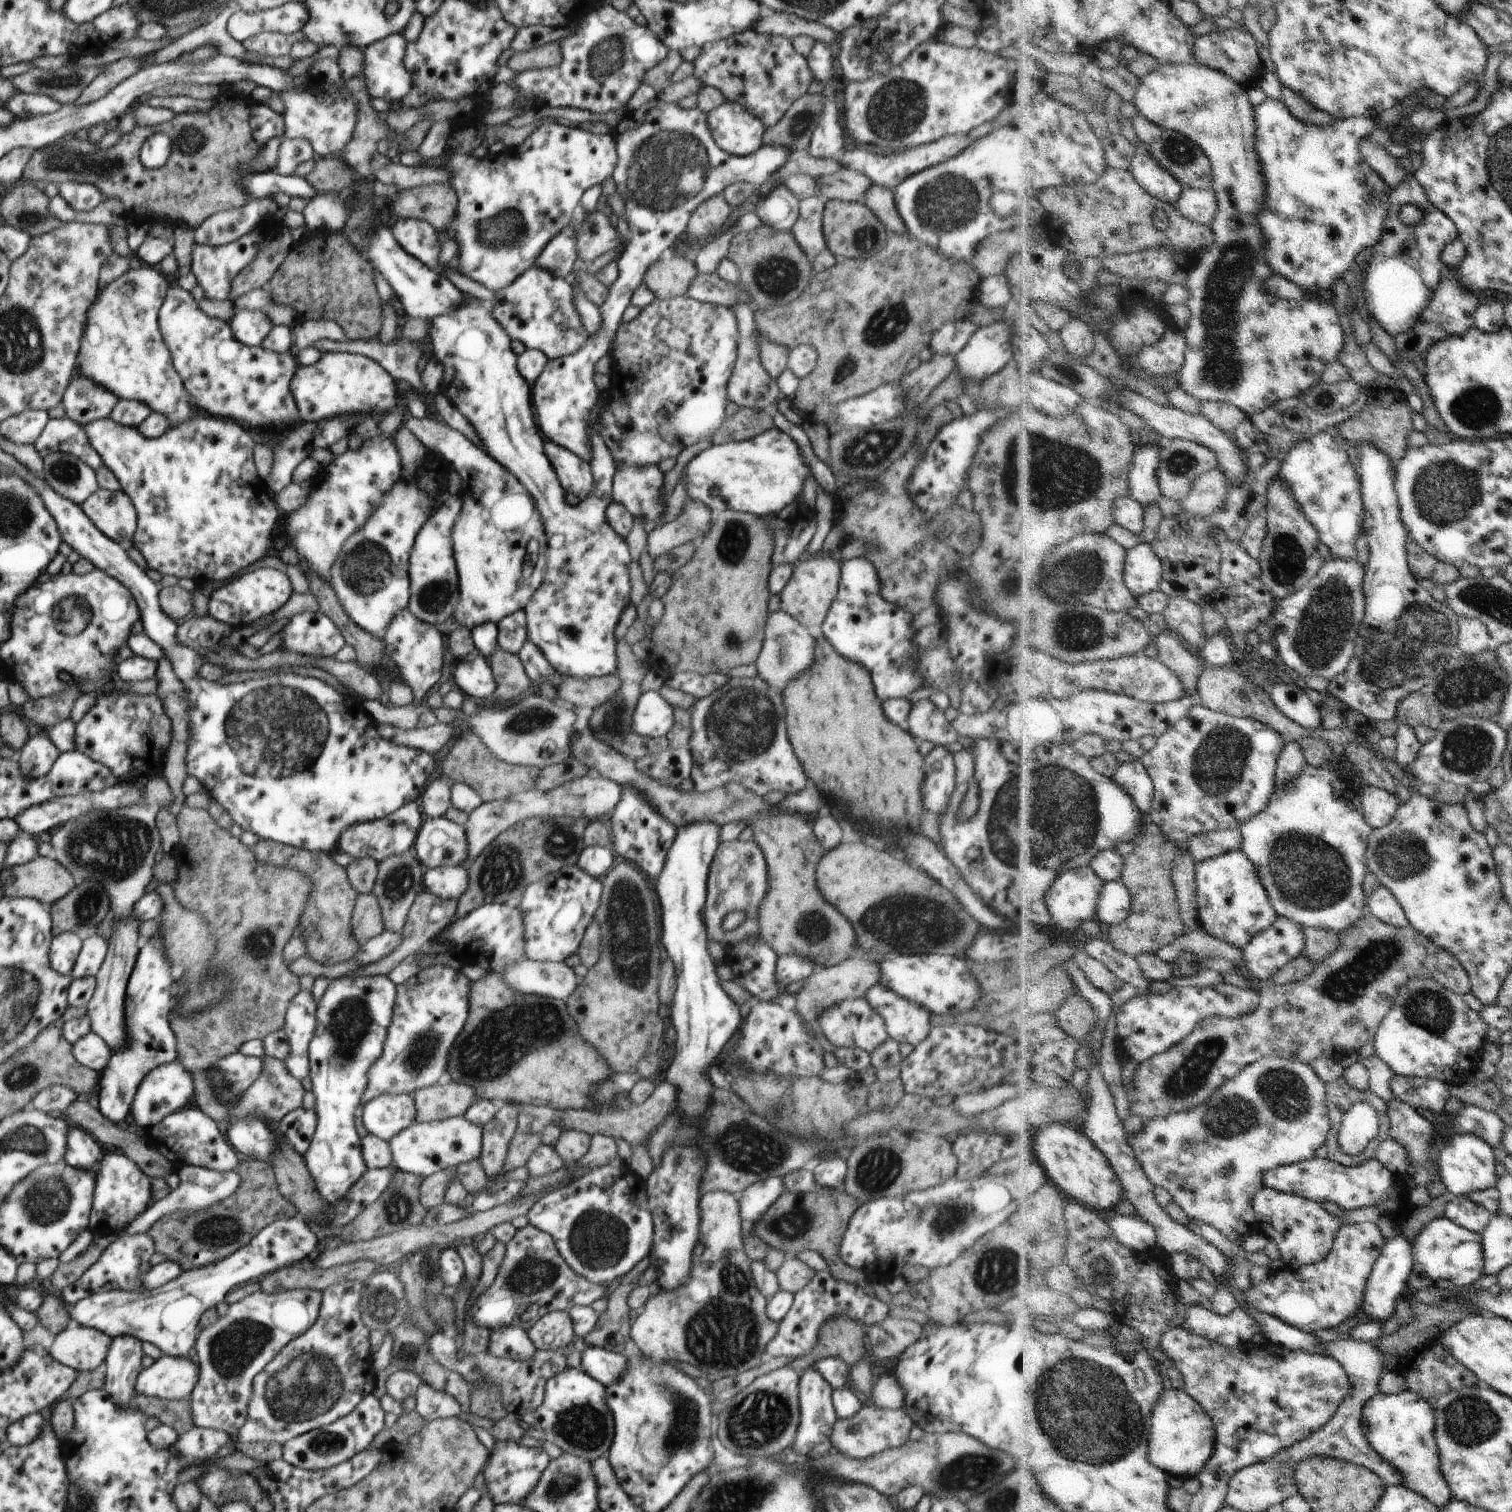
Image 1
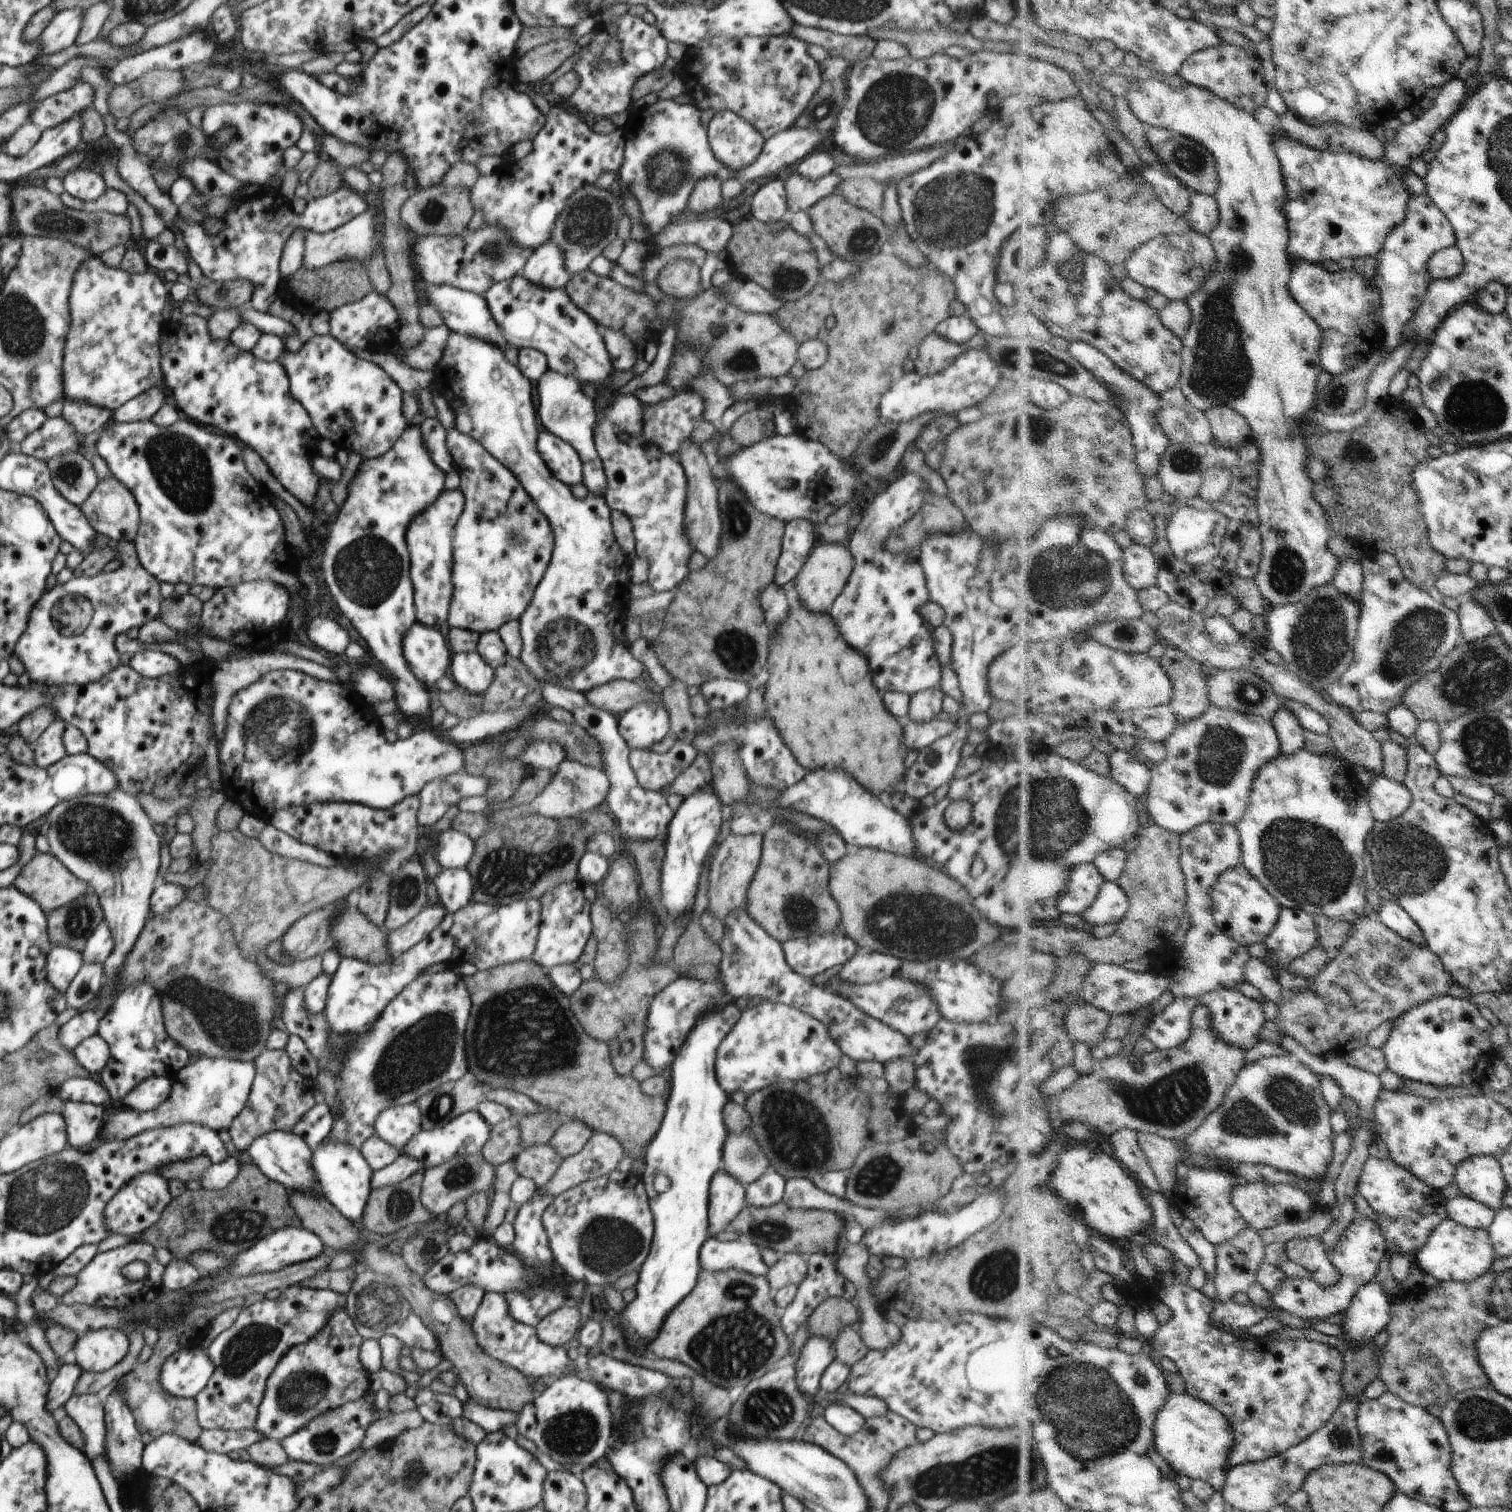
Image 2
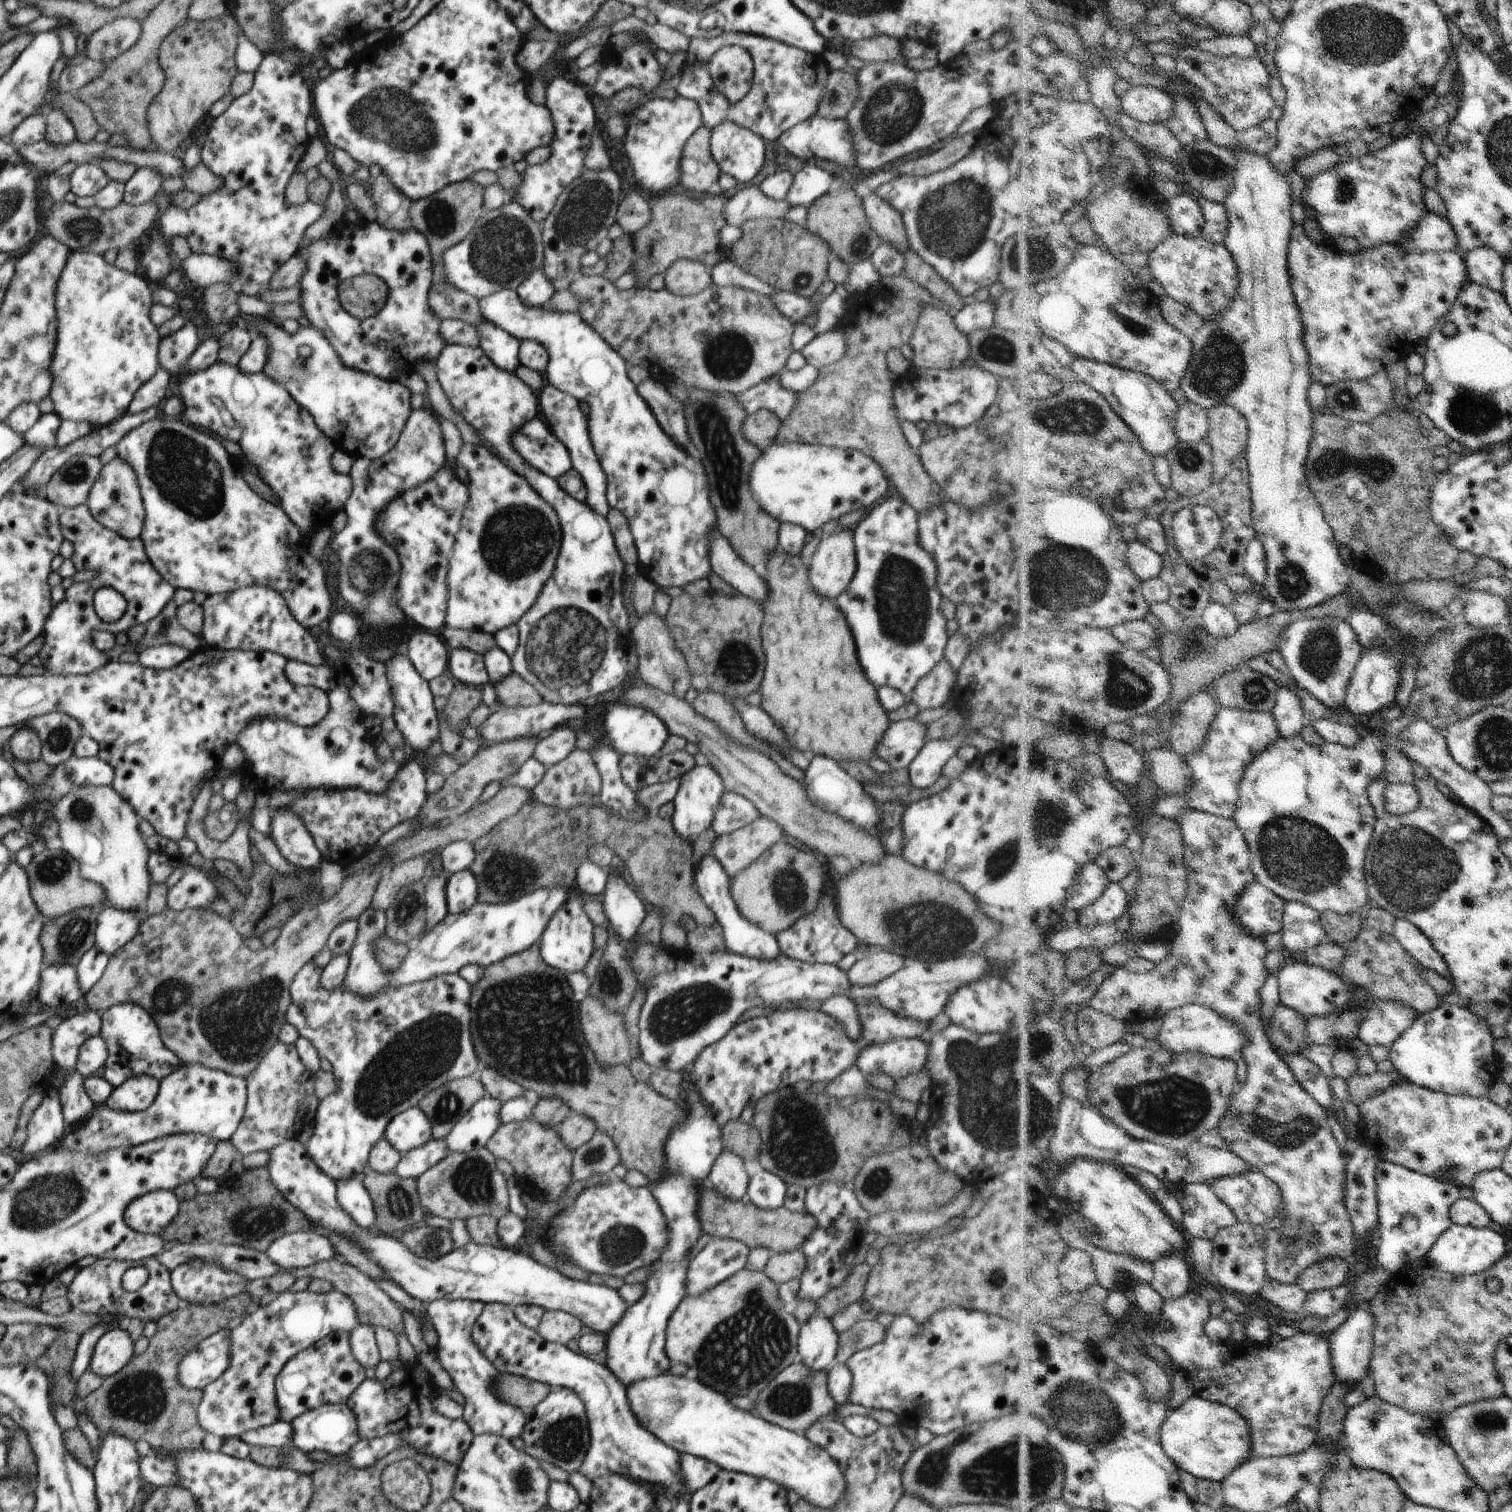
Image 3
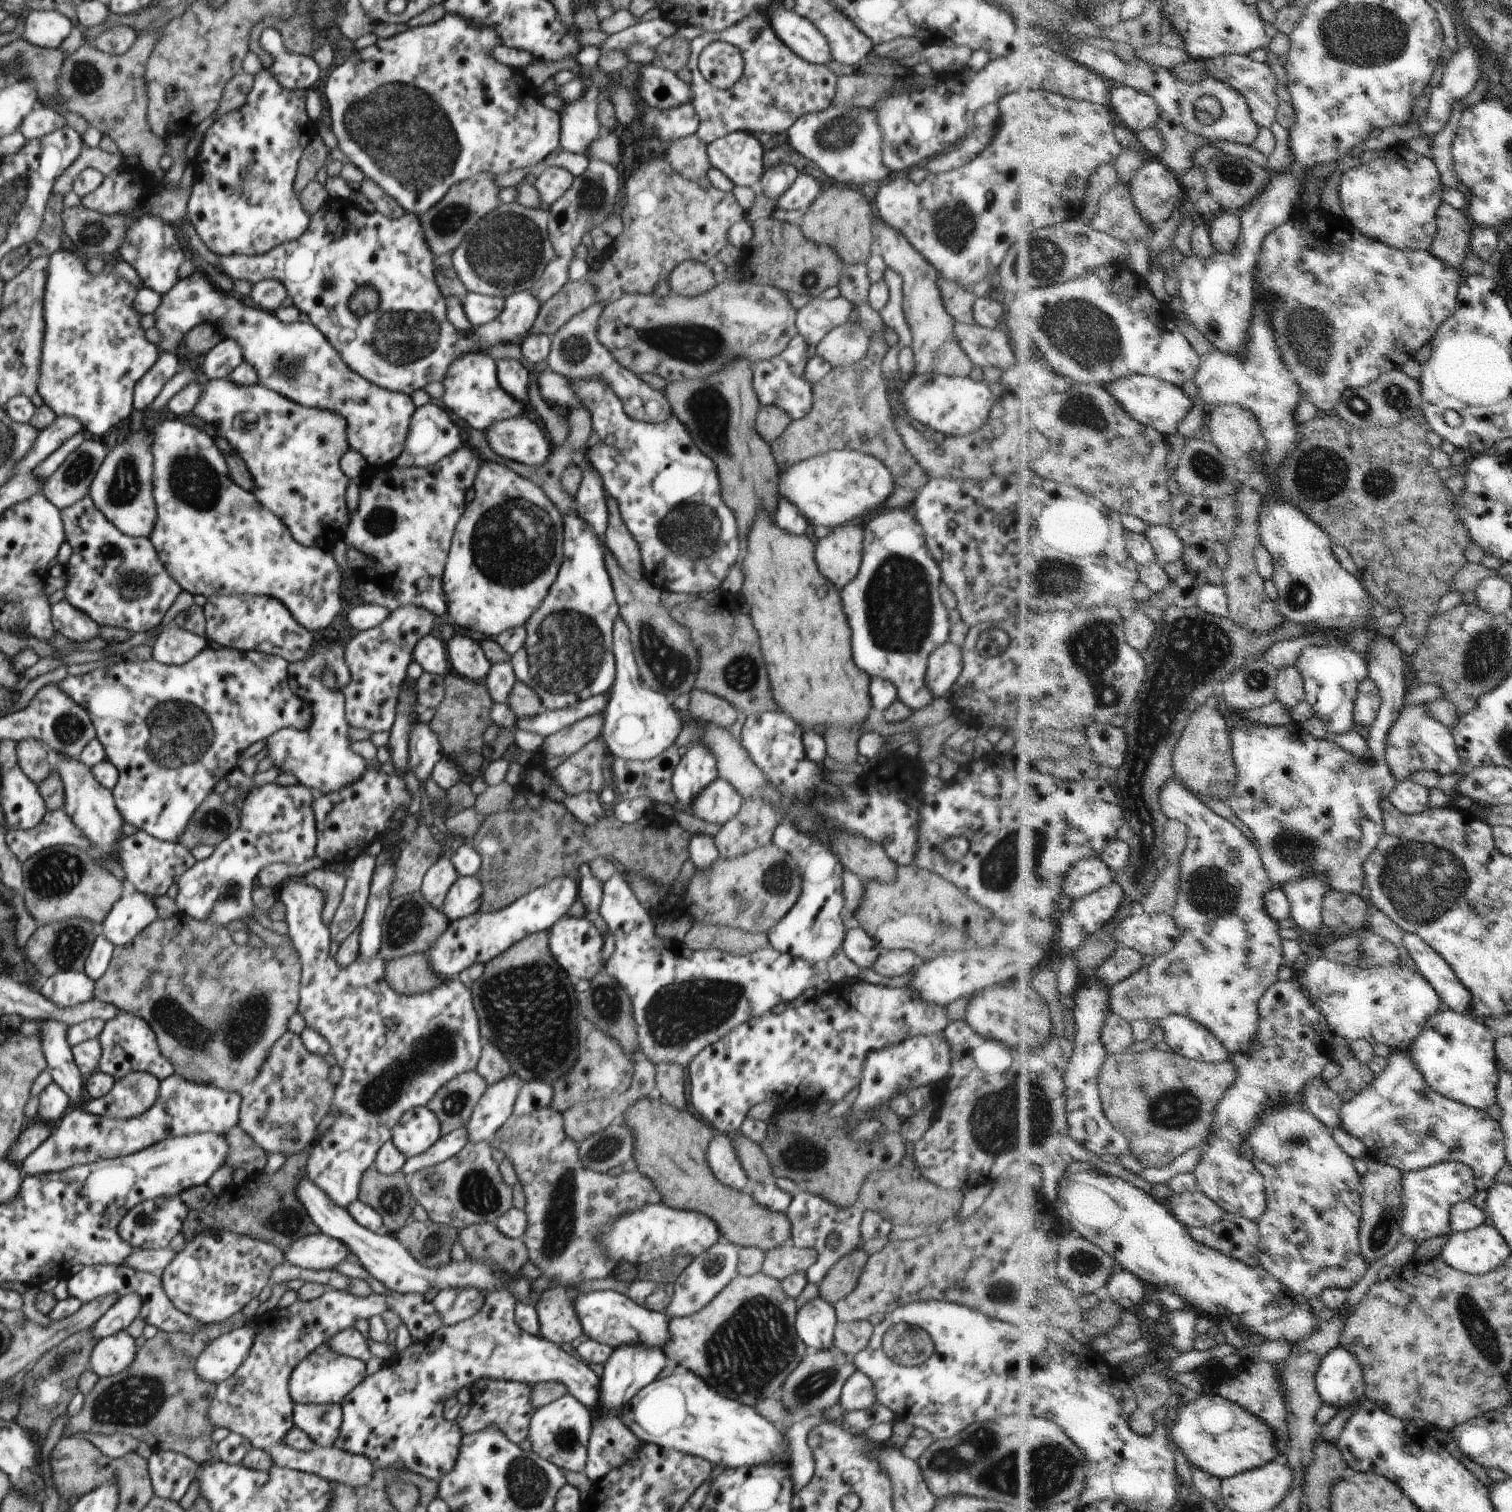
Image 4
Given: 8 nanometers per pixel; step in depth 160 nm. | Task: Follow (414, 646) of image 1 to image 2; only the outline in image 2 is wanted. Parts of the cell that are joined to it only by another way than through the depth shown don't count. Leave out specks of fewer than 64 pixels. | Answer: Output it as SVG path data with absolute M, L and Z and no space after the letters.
M414 623L404 635L403 653L418 680L428 686L442 678L451 665L451 654L446 640L436 627Z

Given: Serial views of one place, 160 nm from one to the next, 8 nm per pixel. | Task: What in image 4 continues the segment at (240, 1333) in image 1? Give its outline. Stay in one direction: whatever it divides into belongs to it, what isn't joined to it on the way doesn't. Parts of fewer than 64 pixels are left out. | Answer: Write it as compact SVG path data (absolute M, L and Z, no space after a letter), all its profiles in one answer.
M327 1288L322 1296L314 1300L297 1300L283 1310L274 1308L268 1311L266 1320L257 1324L257 1336L248 1358L230 1378L217 1384L207 1417L215 1428L228 1428L231 1433L247 1438L254 1449L267 1452L276 1466L314 1473L329 1483L340 1483L350 1488L364 1487L372 1480L375 1471L366 1456L343 1452L333 1446L316 1446L300 1452L285 1443L285 1436L294 1426L294 1402L289 1393L289 1378L294 1368L333 1334L354 1326L358 1319L368 1320L386 1310L393 1310L400 1316L411 1334L412 1342L425 1339L443 1324L441 1314L432 1301L424 1299L424 1295L396 1291L372 1293L364 1298Z

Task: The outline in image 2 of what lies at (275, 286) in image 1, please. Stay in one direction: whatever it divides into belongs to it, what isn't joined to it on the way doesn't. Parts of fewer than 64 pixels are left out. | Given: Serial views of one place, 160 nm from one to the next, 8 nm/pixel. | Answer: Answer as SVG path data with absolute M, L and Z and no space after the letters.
M338 260L330 266L318 270L306 269L304 266L299 268L299 271L290 276L289 279L282 280L280 284L278 297L284 297L286 300L292 302L293 308L297 312L307 313L311 316L317 313L329 313L334 309L341 307L344 304L356 303L361 301L364 297L374 292L374 286L369 279L369 270L366 265L354 260Z

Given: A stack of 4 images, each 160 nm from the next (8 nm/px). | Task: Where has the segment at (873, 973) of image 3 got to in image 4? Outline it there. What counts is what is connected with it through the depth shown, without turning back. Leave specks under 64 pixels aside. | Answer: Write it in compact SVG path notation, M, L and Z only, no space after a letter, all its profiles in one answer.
M880 948L872 969L886 978L898 978L910 972L919 963L919 958L908 949Z

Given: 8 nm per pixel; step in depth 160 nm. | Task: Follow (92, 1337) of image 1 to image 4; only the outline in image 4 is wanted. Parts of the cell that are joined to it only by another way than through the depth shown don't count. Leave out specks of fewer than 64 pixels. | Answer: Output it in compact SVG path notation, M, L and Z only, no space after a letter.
M125 1330L98 1340L89 1360L92 1371L99 1377L111 1377L128 1368L137 1353L134 1340Z

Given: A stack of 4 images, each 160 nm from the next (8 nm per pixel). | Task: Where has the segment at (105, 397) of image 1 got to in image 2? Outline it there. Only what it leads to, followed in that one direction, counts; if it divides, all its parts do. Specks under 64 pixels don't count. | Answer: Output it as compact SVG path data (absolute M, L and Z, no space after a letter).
M64 399L64 408L61 417L74 427L79 437L102 431L112 420L112 412L88 403L70 403Z

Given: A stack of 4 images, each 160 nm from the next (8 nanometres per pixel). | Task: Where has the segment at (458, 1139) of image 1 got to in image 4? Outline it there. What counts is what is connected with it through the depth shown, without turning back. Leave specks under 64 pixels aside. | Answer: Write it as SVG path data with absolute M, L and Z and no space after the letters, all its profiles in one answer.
M512 1072L487 1087L467 1122L469 1142L489 1141L513 1115L519 1076Z

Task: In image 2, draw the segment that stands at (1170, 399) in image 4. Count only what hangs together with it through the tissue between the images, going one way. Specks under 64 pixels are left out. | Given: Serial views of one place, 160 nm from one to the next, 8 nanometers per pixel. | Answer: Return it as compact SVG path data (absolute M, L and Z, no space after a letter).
M1071 342L1069 351L1101 381L1105 381L1105 384L1108 385L1107 387L1115 396L1117 404L1126 413L1133 428L1135 444L1137 445L1137 461L1141 466L1142 472L1147 478L1160 474L1165 454L1173 444L1159 417L1165 405L1164 398L1149 384L1138 380L1133 374L1123 370L1119 364L1116 364L1105 352L1102 352L1102 349L1089 342Z

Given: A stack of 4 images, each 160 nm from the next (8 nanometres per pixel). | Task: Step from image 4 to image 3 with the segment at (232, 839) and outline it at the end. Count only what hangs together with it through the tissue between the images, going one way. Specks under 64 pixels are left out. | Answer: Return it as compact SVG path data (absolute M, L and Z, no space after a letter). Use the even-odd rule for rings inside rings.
M286 805L271 812L271 816L270 836L281 856L299 868L316 870L321 867L323 861L321 853L310 832L304 828L302 818L288 810ZM186 868L186 874L166 894L167 910L174 912L194 908L211 910L210 906L219 897L216 892L216 880L219 879L226 880L216 872L208 876L208 872L200 868Z

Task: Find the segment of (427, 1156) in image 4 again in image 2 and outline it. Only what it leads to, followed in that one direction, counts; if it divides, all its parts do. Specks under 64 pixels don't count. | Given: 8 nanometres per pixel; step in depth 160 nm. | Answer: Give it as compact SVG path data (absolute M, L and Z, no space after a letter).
M406 1153L401 1155L392 1164L385 1166L382 1170L373 1171L371 1176L371 1188L395 1185L406 1180L416 1171L425 1170L426 1166L422 1161L413 1159Z

